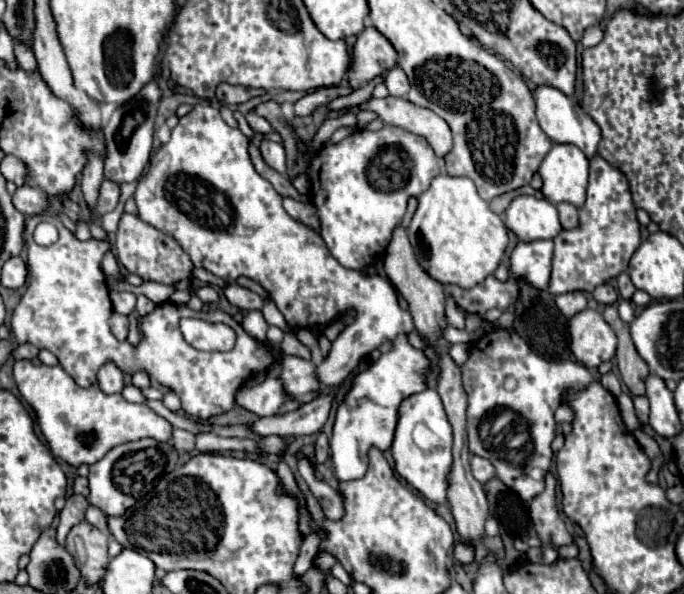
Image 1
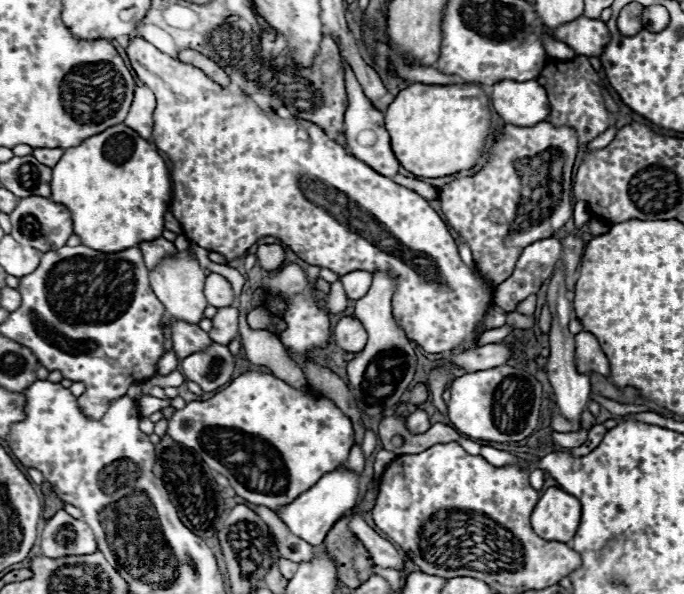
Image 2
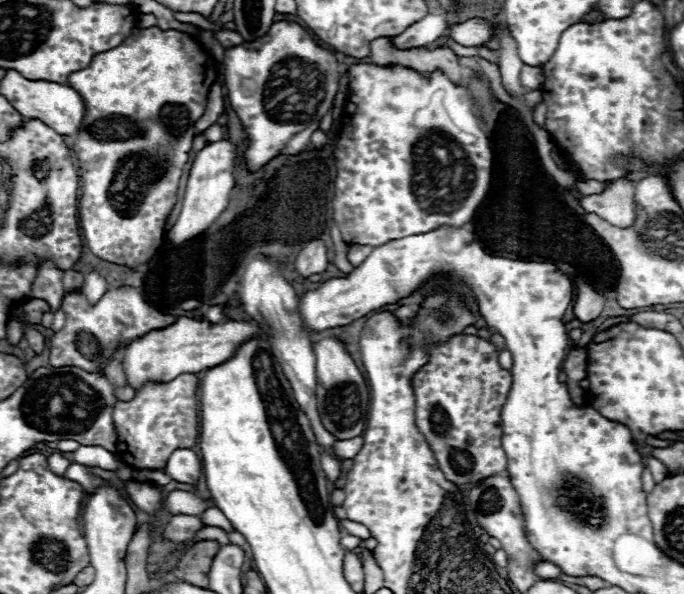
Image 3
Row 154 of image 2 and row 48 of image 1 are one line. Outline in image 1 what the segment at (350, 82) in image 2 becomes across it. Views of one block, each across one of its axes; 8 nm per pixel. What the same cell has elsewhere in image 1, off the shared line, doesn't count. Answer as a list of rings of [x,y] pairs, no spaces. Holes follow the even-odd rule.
[[[368,26],[358,34],[352,54],[354,54],[354,62],[348,72],[348,82],[352,90],[392,70],[396,66],[396,56],[398,56],[394,46],[374,26]]]

